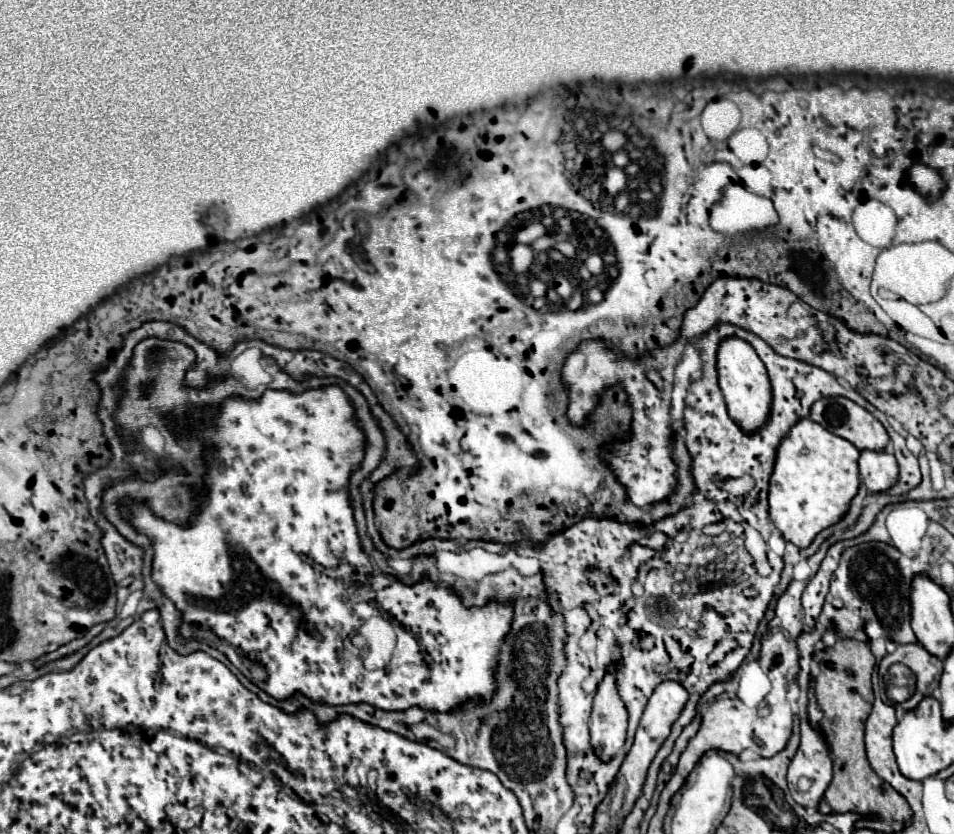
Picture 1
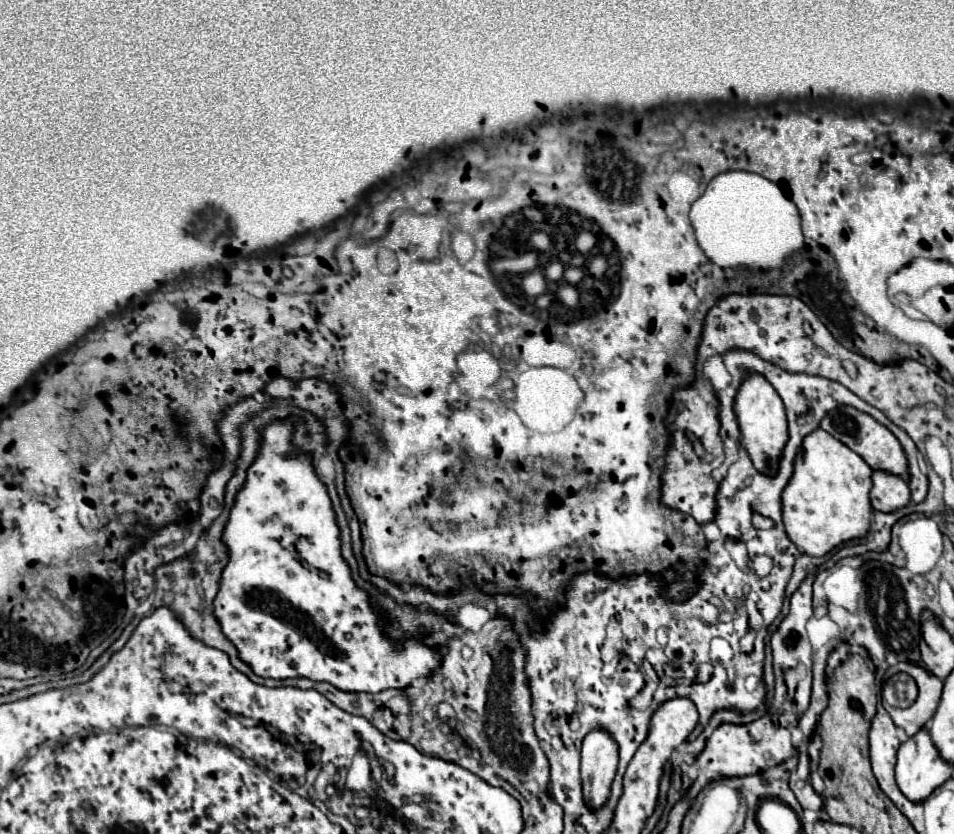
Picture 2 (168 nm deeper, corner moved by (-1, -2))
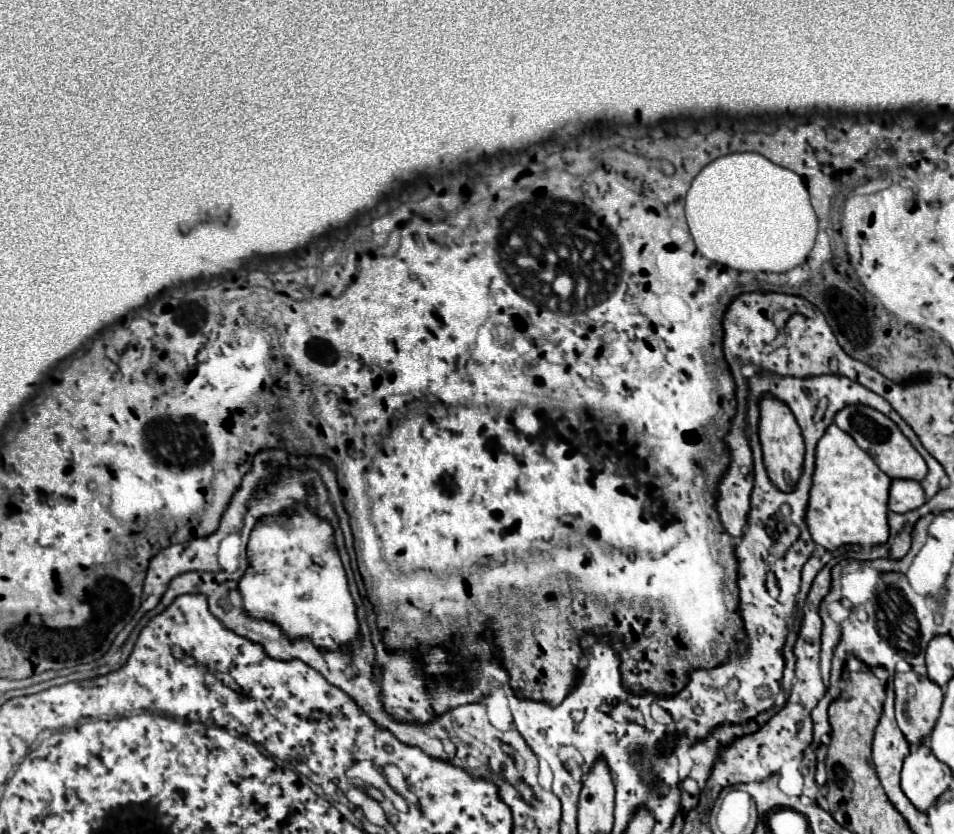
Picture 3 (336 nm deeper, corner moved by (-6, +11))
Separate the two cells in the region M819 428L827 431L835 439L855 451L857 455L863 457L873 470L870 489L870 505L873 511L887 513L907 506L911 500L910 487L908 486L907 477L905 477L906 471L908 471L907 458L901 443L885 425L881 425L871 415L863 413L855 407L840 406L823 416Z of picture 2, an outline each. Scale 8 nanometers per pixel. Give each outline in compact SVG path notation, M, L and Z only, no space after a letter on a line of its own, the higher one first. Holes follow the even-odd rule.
M840 406L823 416L819 428L827 431L835 439L855 451L857 455L863 457L865 462L871 467L871 470L888 471L894 475L906 475L908 463L901 443L885 425L878 423L871 415L863 413L863 411L855 409L855 407Z
M873 470L870 489L870 505L873 511L899 510L911 500L907 477L894 475L888 471Z

